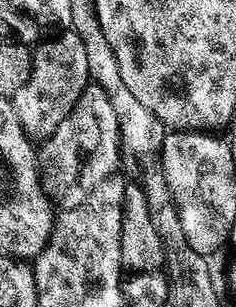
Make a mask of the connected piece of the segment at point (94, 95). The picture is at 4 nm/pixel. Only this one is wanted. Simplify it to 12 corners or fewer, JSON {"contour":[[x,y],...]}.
{"contour":[[89,84],[38,150],[40,187],[73,210],[121,165],[120,129]]}

